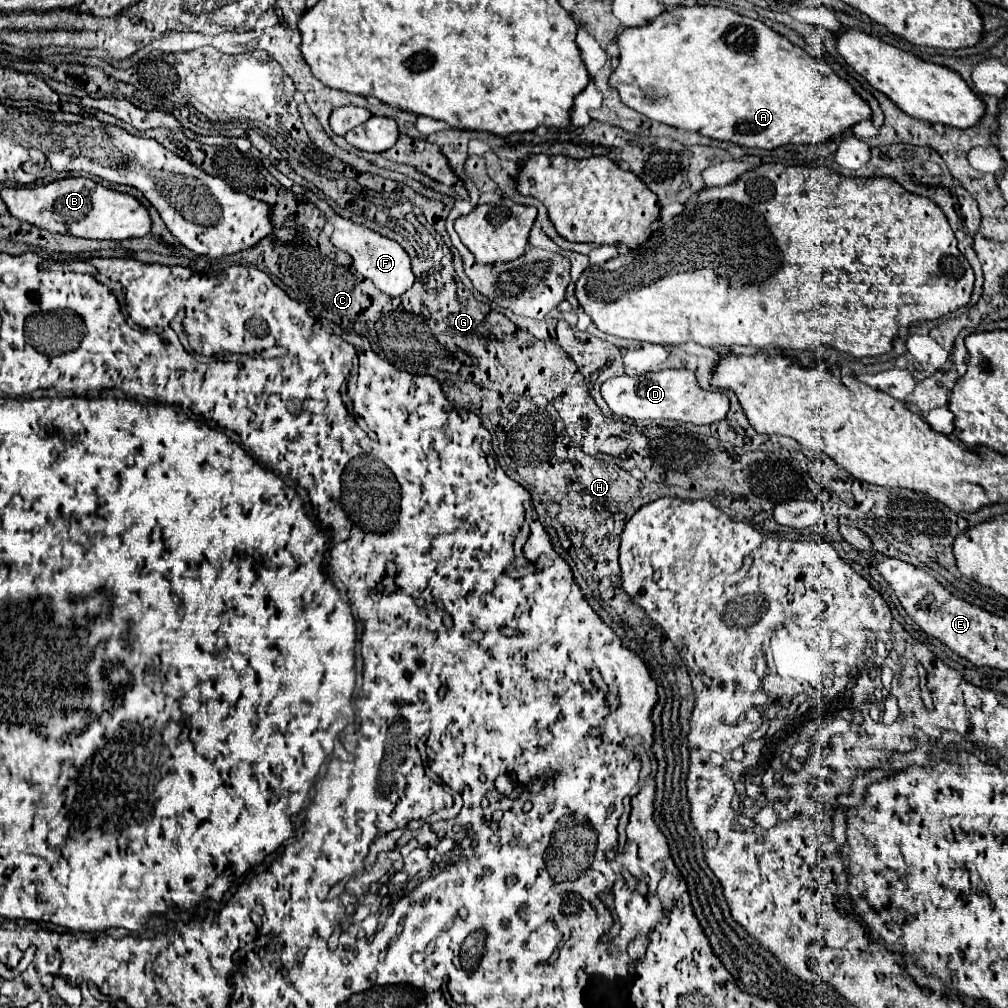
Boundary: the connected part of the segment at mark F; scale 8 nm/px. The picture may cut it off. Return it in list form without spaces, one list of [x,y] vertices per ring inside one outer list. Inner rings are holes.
[[[326,204],[326,220],[332,222],[332,226],[334,226],[334,238],[330,238],[332,244],[338,250],[342,250],[342,252],[346,252],[346,254],[352,256],[354,268],[364,278],[370,278],[378,290],[382,290],[384,294],[388,294],[392,298],[400,298],[404,292],[408,292],[414,286],[416,276],[414,276],[414,272],[410,268],[410,256],[406,254],[406,250],[398,242],[388,240],[388,238],[384,238],[384,236],[368,230],[366,226],[354,224],[352,220],[342,218],[334,210],[328,210],[328,208],[330,206]]]

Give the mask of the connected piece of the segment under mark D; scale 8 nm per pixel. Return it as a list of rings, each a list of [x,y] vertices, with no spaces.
[[[686,368],[660,370],[644,376],[620,376],[602,384],[602,398],[608,408],[622,418],[654,418],[654,420],[680,420],[690,424],[714,424],[726,418],[730,404],[728,396],[720,392],[708,392],[698,386],[698,380]]]

